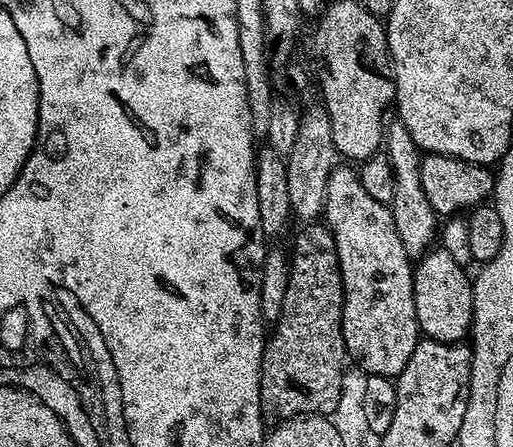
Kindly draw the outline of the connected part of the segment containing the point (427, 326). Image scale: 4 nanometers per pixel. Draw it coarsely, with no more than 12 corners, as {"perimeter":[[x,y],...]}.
{"perimeter":[[431,248],[413,266],[423,338],[471,336],[467,266]]}

